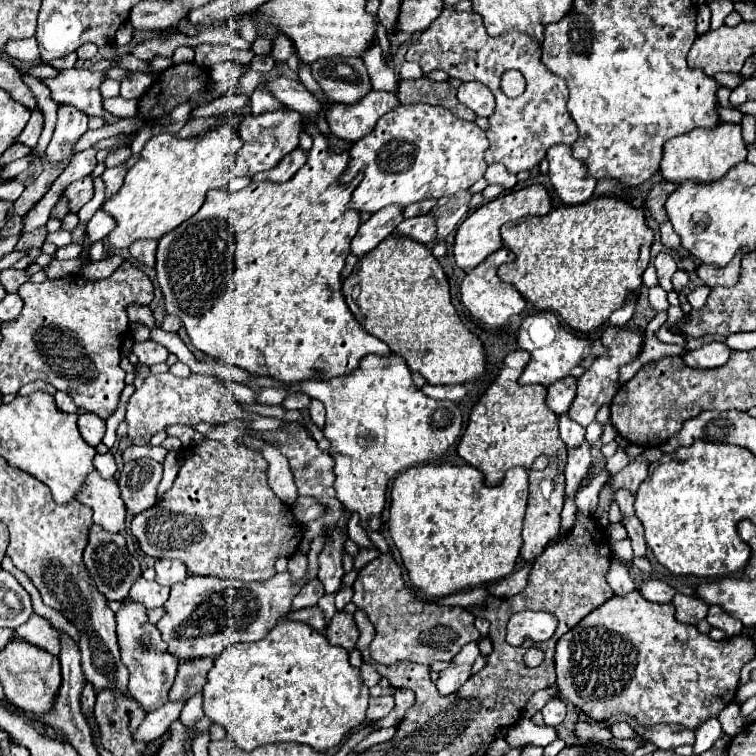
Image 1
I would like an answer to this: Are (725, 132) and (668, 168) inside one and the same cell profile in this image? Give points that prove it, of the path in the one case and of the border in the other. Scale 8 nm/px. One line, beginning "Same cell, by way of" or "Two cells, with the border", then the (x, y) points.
Same cell, by way of (670, 171)

